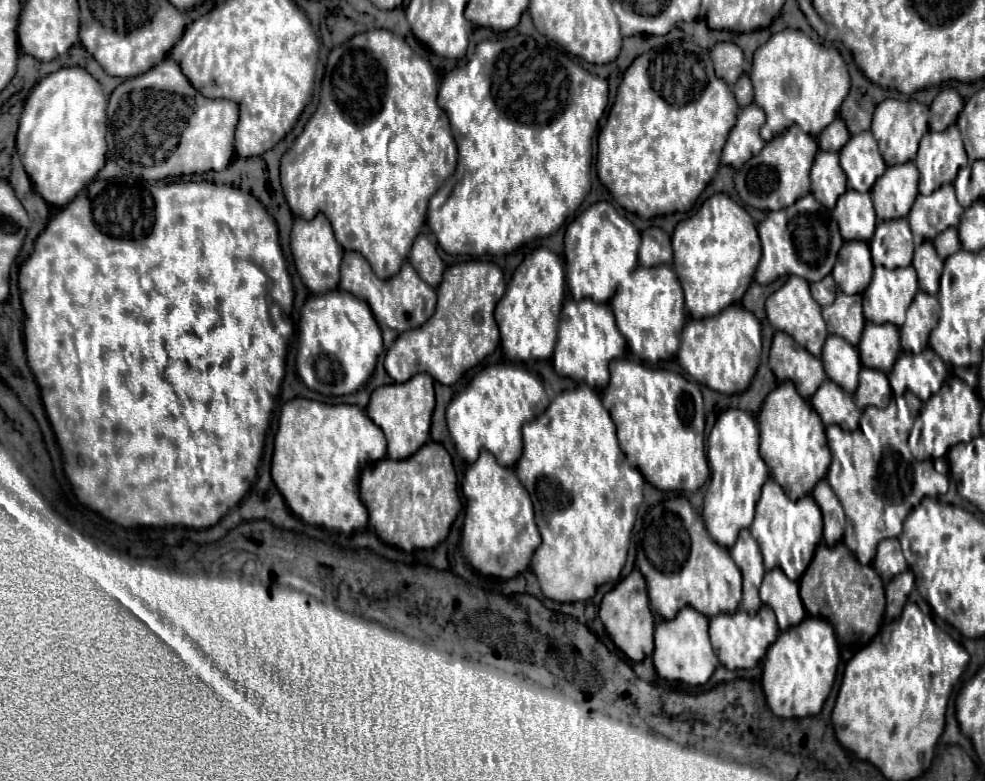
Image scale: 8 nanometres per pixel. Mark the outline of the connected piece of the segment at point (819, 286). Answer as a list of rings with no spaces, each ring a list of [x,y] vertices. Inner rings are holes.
[[[826,275],[822,281],[810,283],[810,291],[812,291],[812,297],[818,301],[818,305],[826,307],[826,305],[830,305],[834,301],[836,283],[834,283],[832,275]]]

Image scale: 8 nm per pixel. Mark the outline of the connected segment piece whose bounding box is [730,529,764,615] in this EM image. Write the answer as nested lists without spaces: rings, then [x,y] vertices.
[[[742,529],[742,533],[738,535],[738,541],[734,543],[734,547],[730,547],[730,555],[734,563],[740,567],[742,579],[744,579],[744,595],[742,595],[740,609],[754,615],[762,605],[758,597],[758,589],[764,577],[764,565],[762,565],[758,543],[754,541],[748,529]]]

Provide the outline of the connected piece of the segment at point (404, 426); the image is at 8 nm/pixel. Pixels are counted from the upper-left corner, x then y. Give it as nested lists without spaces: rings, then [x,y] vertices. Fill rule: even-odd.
[[[418,373],[406,383],[392,383],[374,389],[370,403],[366,407],[368,417],[384,431],[388,441],[388,457],[394,460],[414,455],[428,441],[432,411],[434,411],[434,379],[426,373]]]

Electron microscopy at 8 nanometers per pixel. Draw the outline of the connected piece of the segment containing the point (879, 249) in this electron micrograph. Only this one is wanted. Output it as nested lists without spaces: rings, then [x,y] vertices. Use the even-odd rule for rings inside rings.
[[[890,219],[878,223],[878,229],[870,241],[873,265],[896,269],[910,265],[914,245],[906,219]]]

